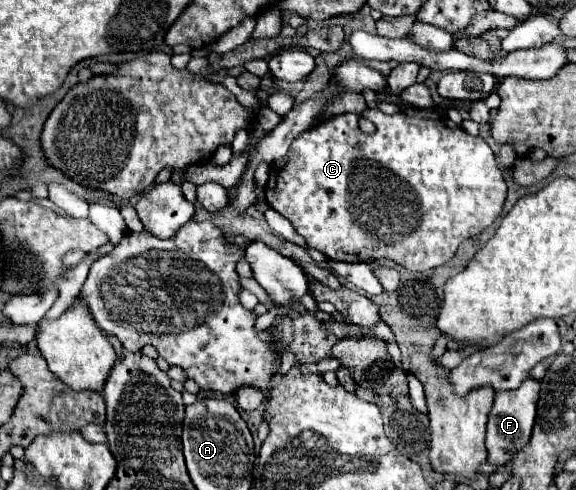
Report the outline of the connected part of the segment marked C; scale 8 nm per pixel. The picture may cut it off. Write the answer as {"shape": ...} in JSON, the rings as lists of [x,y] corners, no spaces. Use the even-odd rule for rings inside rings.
{"shape":[[[364,109],[362,115],[344,113],[344,115],[330,117],[330,119],[322,121],[318,127],[300,133],[296,137],[296,141],[292,141],[286,157],[282,157],[270,165],[270,177],[266,183],[266,203],[292,223],[296,233],[306,239],[308,247],[318,249],[332,261],[336,259],[336,261],[356,263],[356,261],[374,261],[374,259],[386,257],[410,271],[428,271],[428,269],[434,269],[434,267],[450,261],[454,257],[458,245],[464,239],[470,239],[470,237],[482,233],[486,227],[490,227],[500,217],[504,199],[506,199],[506,183],[496,165],[496,157],[494,157],[492,149],[486,145],[486,141],[482,137],[468,135],[460,125],[452,123],[448,117],[434,117],[420,109],[404,109],[394,115],[386,115],[380,109]],[[360,117],[370,119],[376,125],[376,131],[364,133],[358,125]]]}

